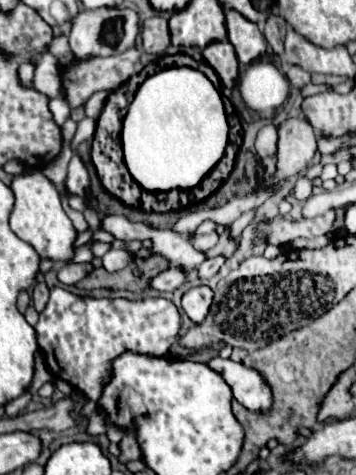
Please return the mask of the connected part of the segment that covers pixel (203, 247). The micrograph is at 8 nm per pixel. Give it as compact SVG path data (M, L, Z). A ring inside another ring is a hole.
M212 231L212 233L208 233L208 235L196 235L196 237L192 239L194 249L196 249L196 251L202 251L202 253L206 253L208 249L212 249L216 243L218 243L218 233L216 233L216 231Z

